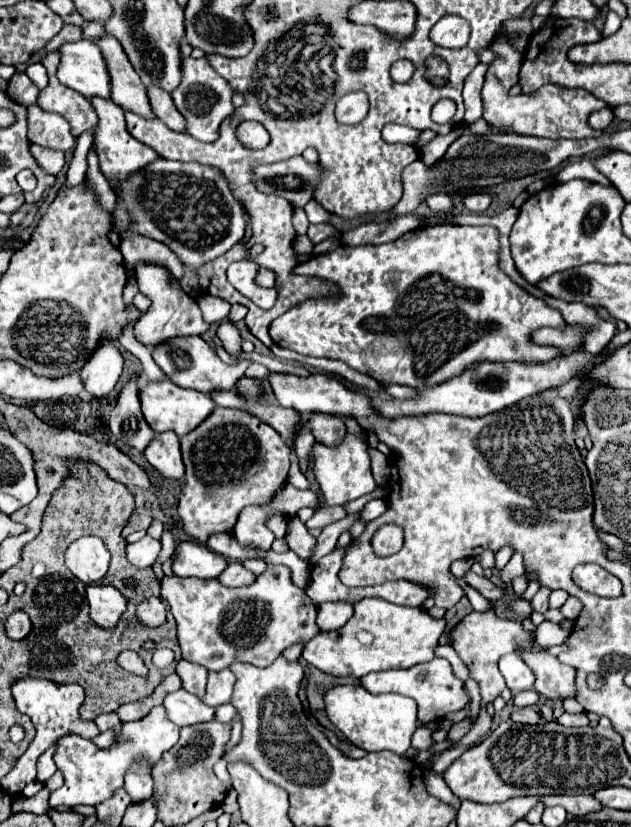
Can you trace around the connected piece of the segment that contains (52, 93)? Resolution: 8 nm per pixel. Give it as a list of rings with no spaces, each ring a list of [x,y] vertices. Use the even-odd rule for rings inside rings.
[[[59,52],[45,54],[41,58],[41,64],[47,68],[49,74],[49,84],[39,92],[37,106],[45,112],[55,112],[67,118],[71,129],[79,129],[79,135],[94,127],[97,124],[97,114],[91,108],[89,100],[83,98],[79,92],[63,86],[57,76],[57,64],[59,64]]]

